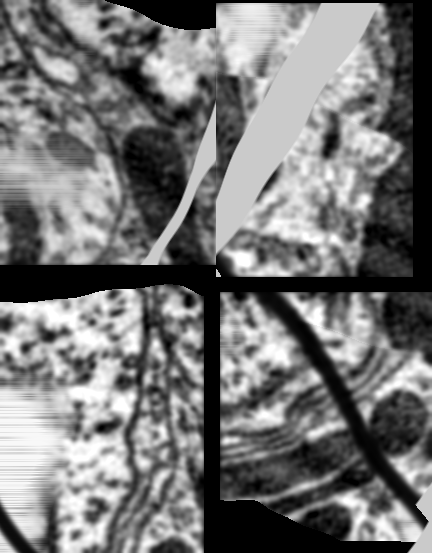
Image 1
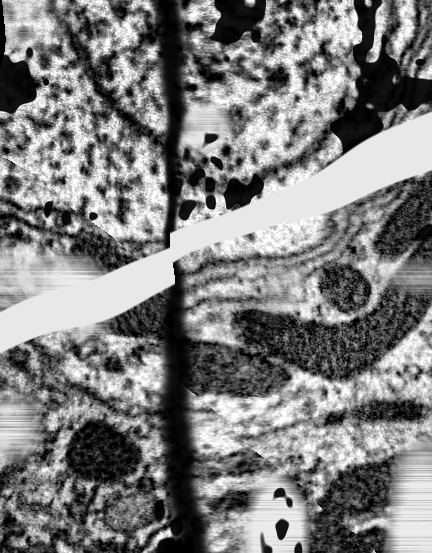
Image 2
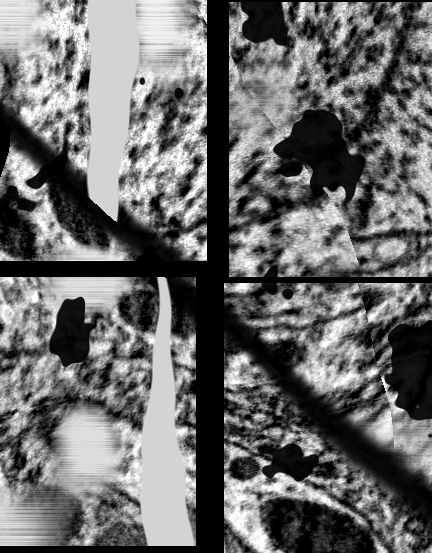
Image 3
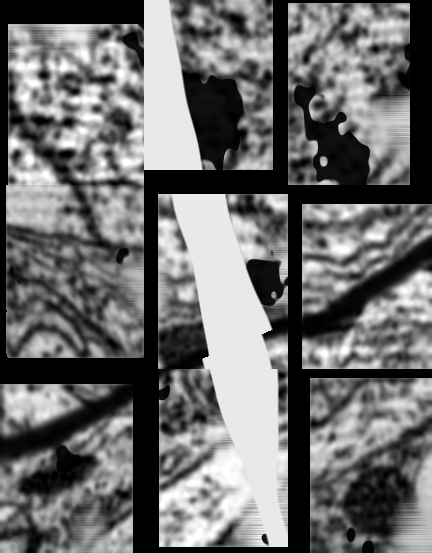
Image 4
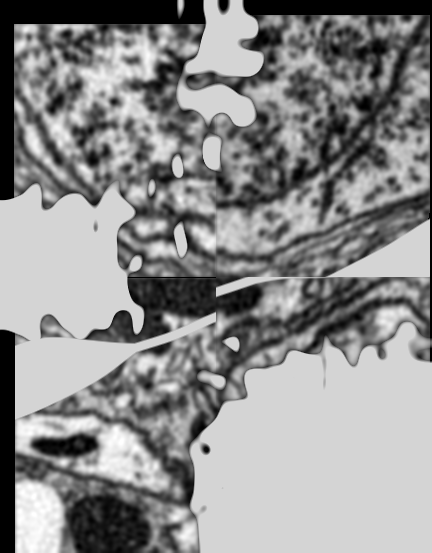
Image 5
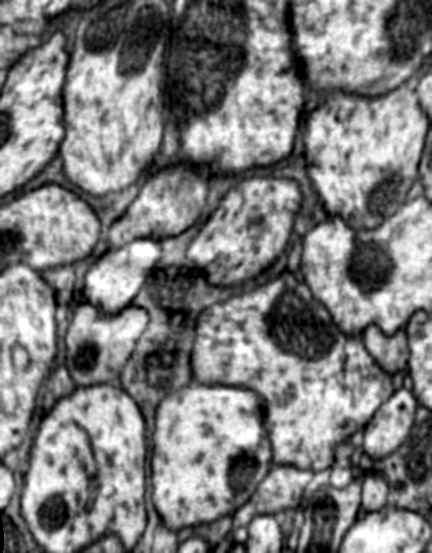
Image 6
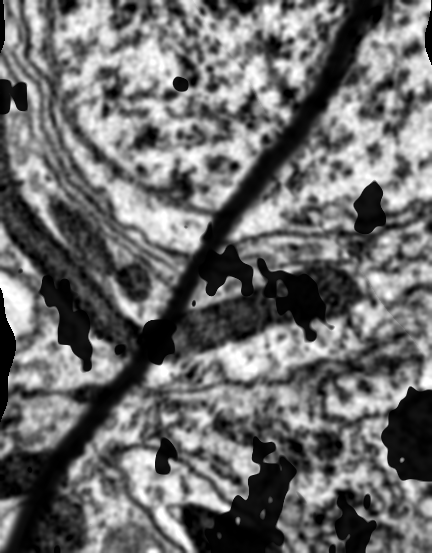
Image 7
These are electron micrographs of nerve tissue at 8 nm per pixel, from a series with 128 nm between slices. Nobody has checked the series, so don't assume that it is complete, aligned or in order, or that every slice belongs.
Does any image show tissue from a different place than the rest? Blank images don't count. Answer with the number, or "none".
6

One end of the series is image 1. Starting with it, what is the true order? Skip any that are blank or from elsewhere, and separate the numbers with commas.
1, 2, 7, 3, 4, 5

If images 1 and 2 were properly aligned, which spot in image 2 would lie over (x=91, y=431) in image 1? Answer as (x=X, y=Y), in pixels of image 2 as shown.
(x=122, y=191)

